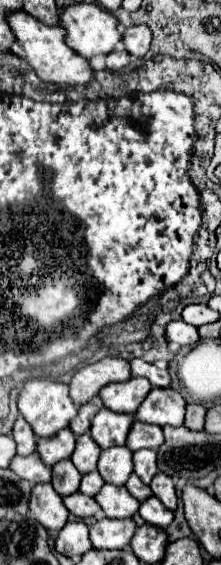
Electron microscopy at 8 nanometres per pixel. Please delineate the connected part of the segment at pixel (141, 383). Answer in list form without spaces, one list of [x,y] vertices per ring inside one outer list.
[[[130,378],[126,382],[106,384],[98,396],[106,408],[122,414],[134,414],[150,390],[152,386],[146,378]]]

